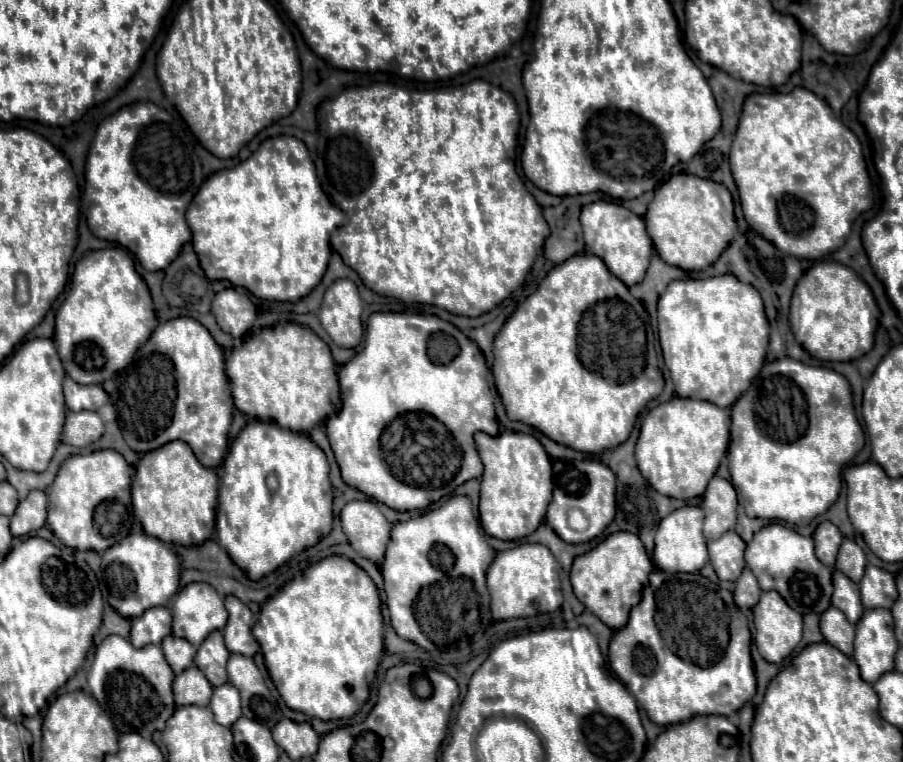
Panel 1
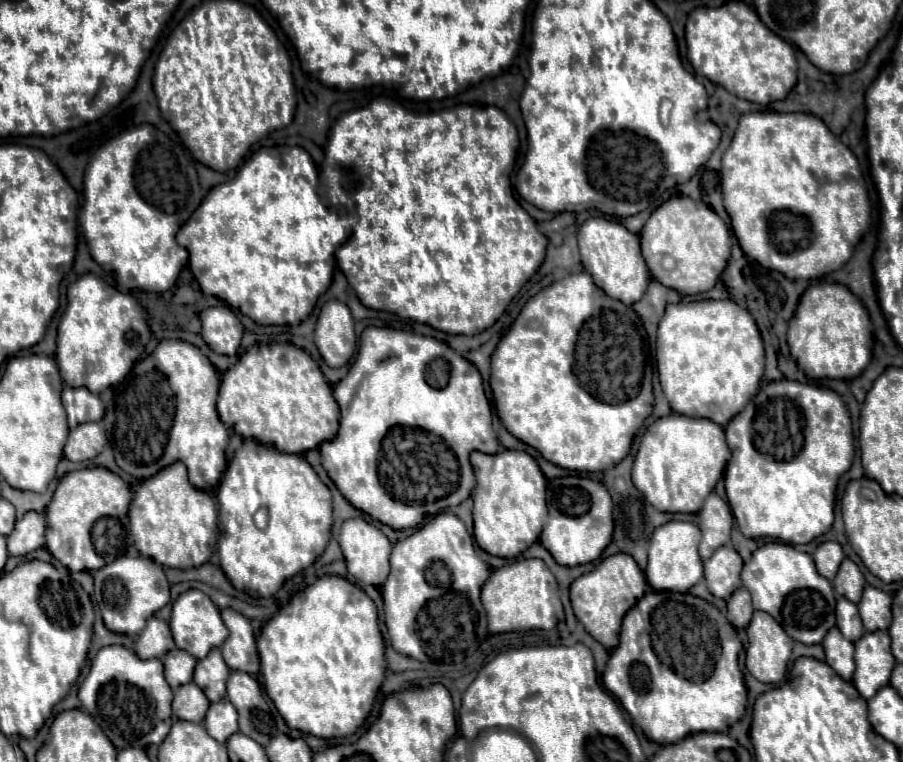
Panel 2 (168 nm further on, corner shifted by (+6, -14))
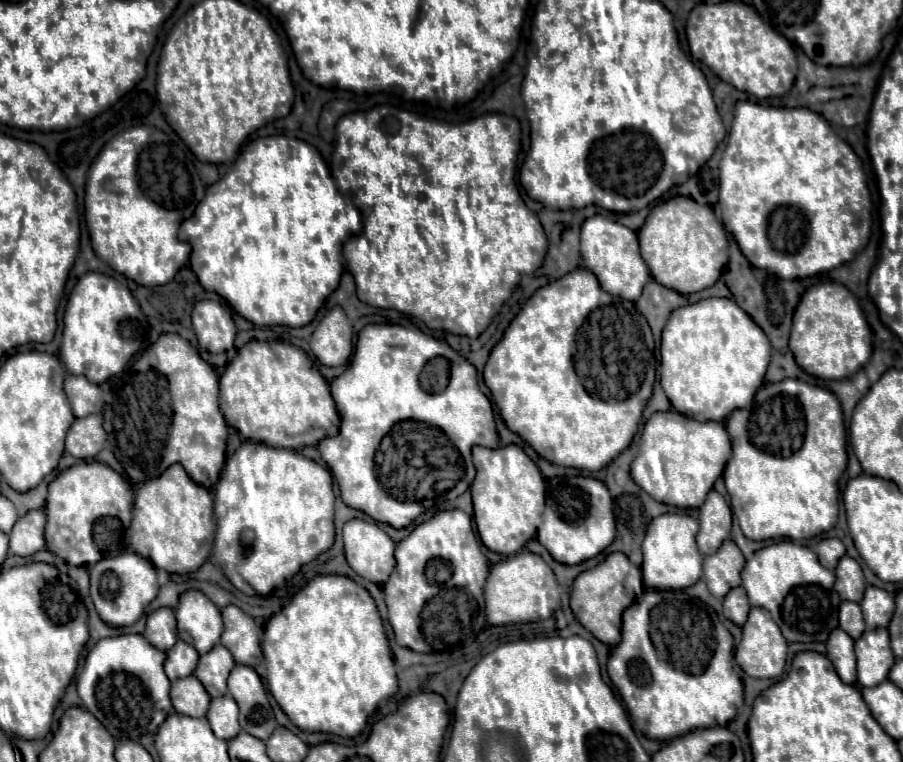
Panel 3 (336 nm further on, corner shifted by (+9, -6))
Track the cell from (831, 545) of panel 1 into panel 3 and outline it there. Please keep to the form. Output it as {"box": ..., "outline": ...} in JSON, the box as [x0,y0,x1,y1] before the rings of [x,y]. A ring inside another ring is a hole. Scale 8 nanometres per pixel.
{"box":[816,538,846,570],"outline":[[[826,538],[816,546],[816,554],[820,558],[820,564],[828,570],[834,570],[838,560],[846,554],[844,544],[838,538]]]}

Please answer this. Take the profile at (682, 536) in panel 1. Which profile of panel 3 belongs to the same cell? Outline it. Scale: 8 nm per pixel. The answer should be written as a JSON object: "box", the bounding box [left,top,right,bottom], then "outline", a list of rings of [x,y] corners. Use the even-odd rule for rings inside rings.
{"box":[642,514,702,590],"outline":[[[662,514],[648,524],[642,542],[644,584],[656,590],[682,590],[702,578],[702,554],[696,546],[698,522],[686,514]]]}

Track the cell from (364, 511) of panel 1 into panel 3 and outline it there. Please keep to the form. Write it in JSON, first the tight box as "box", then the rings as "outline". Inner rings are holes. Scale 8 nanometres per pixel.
{"box":[344,520,396,584],"outline":[[[350,520],[344,524],[344,552],[346,552],[346,560],[352,566],[352,570],[362,576],[368,582],[374,584],[384,584],[388,582],[392,570],[396,568],[396,560],[394,560],[394,540],[382,530],[378,528],[374,522],[366,522],[366,520]]]}

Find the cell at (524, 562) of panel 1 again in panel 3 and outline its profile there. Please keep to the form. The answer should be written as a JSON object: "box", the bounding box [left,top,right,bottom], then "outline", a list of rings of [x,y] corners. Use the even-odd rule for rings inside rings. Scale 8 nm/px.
{"box":[486,550,560,624],"outline":[[[528,550],[498,562],[492,566],[486,588],[486,618],[490,624],[520,624],[536,622],[550,618],[560,608],[560,590],[552,568],[538,556]]]}

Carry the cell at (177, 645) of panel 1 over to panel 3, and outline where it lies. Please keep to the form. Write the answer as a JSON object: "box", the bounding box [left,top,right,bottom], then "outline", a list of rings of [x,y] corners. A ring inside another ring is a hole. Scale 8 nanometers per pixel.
{"box":[164,640,198,682],"outline":[[[178,640],[172,650],[166,652],[168,658],[164,662],[164,672],[174,682],[178,678],[186,678],[194,672],[198,662],[198,652],[194,646],[188,646],[184,640]]]}

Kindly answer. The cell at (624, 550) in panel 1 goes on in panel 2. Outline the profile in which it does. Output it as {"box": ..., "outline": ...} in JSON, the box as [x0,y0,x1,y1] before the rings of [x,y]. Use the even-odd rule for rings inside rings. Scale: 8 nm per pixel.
{"box":[571,552,645,648],"outline":[[[619,552],[601,560],[601,564],[597,564],[591,572],[579,576],[571,584],[571,604],[577,620],[585,626],[585,630],[605,648],[615,648],[619,644],[621,620],[627,610],[631,610],[631,606],[635,606],[635,602],[645,594],[645,588],[645,574],[637,566],[633,556]]]}

